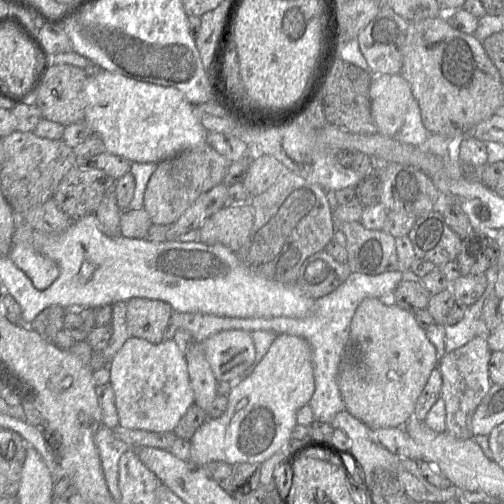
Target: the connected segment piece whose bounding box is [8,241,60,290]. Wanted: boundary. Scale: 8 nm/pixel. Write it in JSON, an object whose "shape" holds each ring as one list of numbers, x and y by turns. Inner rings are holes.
{"shape":[[14,243,8,255,38,290,46,290,58,278,58,265,39,253,31,243]]}

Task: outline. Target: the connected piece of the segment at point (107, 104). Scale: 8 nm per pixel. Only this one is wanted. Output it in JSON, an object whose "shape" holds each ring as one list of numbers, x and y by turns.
{"shape":[[100,69,89,75,84,86,84,99,85,115,83,121,93,134,98,134,101,137,105,151,123,156,131,162,159,163,183,151,206,144,208,131,196,116,194,105,176,88,134,80,118,73]]}

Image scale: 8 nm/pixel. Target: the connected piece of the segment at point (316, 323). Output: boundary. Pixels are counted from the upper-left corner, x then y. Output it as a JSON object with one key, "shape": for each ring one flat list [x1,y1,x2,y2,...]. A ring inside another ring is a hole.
{"shape":[[350,272,347,279,332,293,316,299,314,311,303,318,272,317,272,318,233,318,210,315,205,313,176,313,172,317,175,326,186,330,195,342,202,343,210,336,226,330,257,330,274,332,277,335,289,334,305,339,312,351,315,391,308,405,313,412,314,421,331,423,334,417,346,410,341,397,337,375,338,367,345,356,349,345,349,332,352,318,357,307,365,298,380,298,386,293,394,292,402,280,402,272,385,272,379,275,366,275]]}

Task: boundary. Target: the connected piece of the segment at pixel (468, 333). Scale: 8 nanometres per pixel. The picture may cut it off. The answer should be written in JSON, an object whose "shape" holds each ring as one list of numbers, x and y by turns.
{"shape":[[491,269,487,270,487,287,479,300,468,306,462,320,453,325,445,325,445,352,450,353,472,340,475,335,475,322,481,318,482,308,485,300,494,293,494,284,497,273]]}

